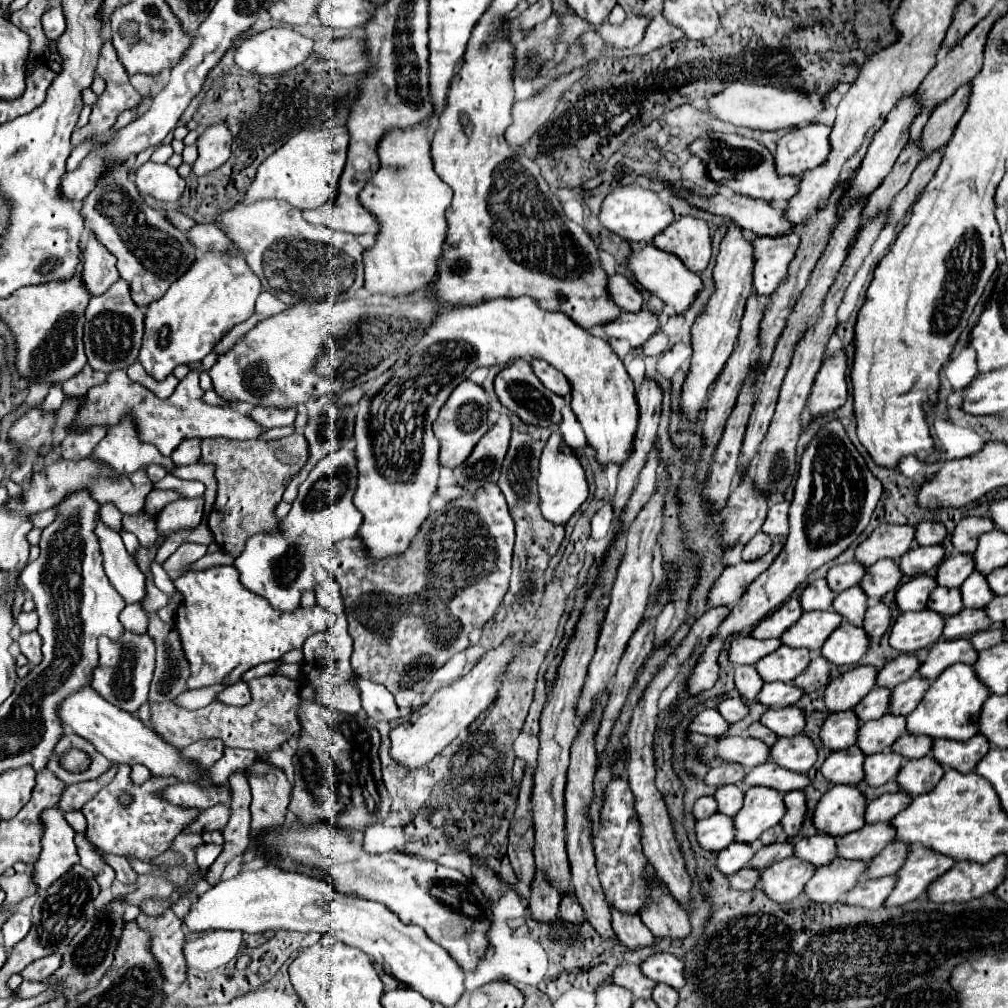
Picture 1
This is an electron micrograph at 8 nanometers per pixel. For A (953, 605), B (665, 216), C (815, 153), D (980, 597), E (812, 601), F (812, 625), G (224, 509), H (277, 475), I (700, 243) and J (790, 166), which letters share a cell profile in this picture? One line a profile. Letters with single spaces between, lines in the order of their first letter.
A
B
C J
D
E
F
G H
I

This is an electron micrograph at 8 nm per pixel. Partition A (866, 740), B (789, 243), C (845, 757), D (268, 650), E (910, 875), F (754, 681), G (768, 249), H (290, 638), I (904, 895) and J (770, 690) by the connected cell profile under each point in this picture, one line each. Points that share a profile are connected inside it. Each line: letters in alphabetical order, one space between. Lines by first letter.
A
B G
C
D H
E I
F
J

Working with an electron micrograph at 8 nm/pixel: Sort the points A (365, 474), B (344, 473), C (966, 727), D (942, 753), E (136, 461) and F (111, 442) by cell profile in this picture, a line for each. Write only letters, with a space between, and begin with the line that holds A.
A
B
C
D
E F

